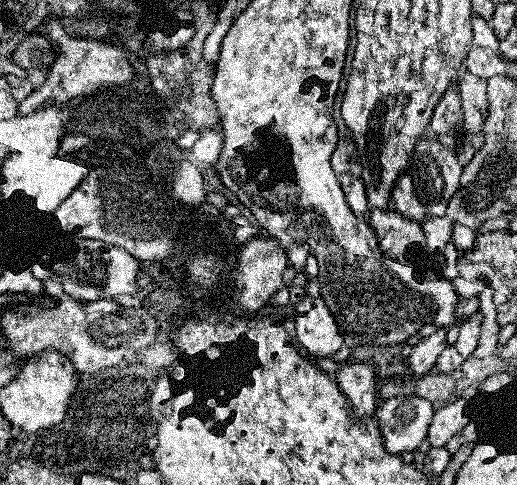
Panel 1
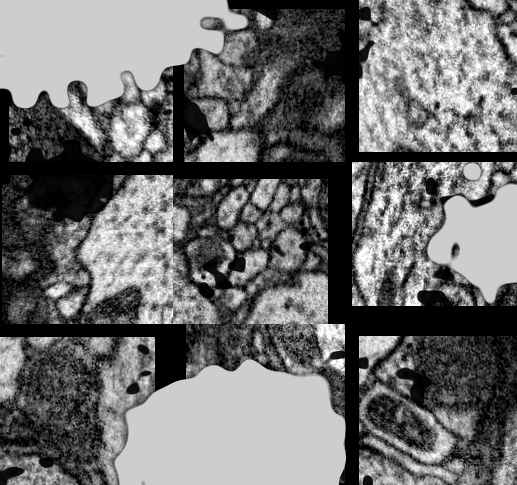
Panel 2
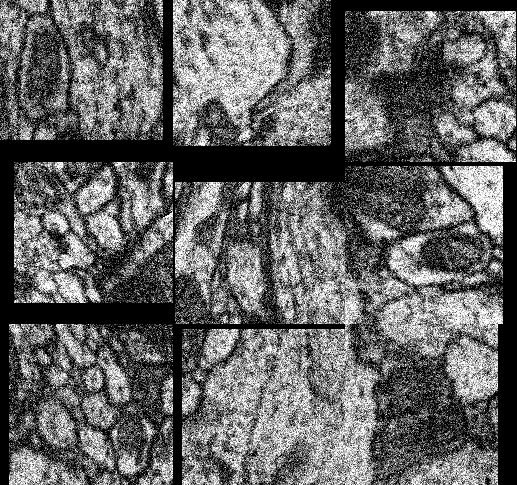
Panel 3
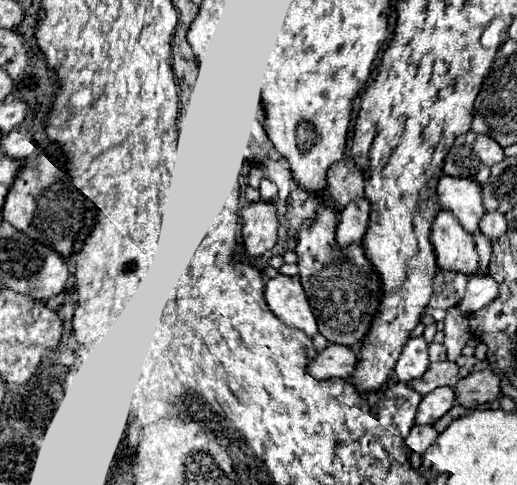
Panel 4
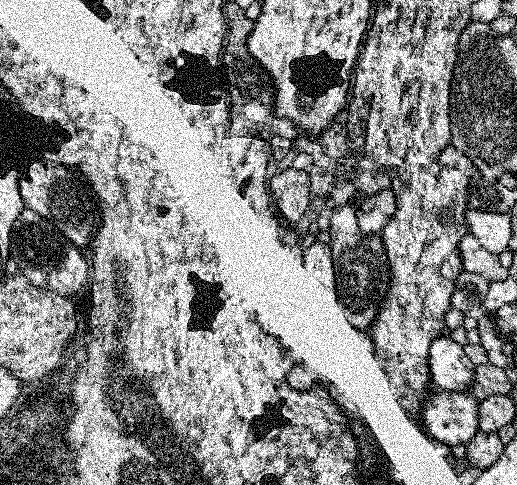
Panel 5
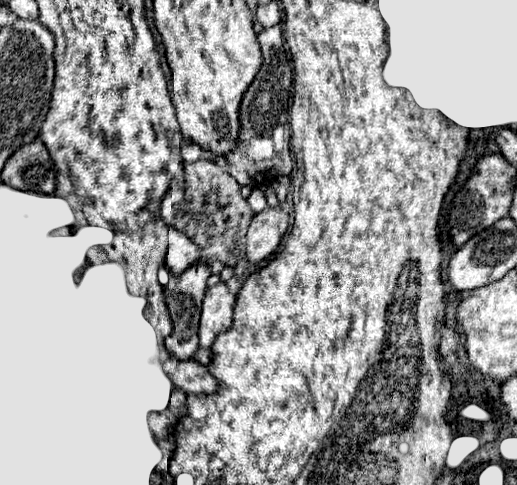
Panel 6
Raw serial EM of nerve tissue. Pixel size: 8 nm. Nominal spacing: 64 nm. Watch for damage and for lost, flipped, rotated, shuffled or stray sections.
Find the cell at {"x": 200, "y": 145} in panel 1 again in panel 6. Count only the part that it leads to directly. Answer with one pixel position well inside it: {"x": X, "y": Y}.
{"x": 256, "y": 200}

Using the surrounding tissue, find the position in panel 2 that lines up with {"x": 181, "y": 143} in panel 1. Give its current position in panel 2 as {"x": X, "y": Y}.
{"x": 42, "y": 293}

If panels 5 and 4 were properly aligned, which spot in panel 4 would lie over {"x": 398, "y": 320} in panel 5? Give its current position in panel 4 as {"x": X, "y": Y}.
{"x": 378, "y": 332}

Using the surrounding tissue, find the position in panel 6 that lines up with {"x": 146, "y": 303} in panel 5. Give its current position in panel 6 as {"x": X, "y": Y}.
{"x": 379, "y": 308}

